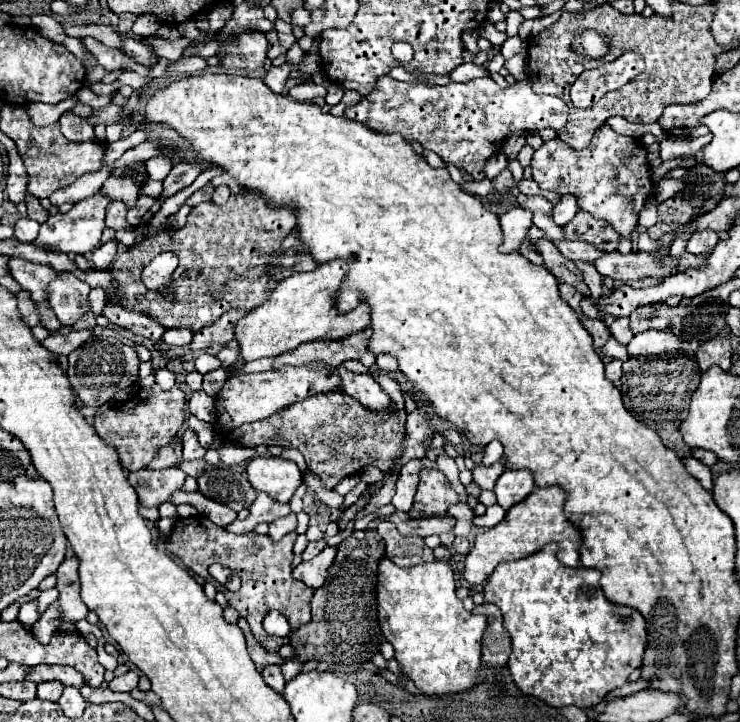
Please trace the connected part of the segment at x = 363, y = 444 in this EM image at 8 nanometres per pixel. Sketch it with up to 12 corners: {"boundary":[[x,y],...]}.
{"boundary":[[330,391],[226,431],[294,447],[326,489],[402,453],[394,409]]}

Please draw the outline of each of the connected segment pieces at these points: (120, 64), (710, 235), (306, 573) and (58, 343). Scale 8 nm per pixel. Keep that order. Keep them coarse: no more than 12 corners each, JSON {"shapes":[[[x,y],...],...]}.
{"shapes":[[[94,37],[82,43],[96,61],[106,69],[132,69],[146,75],[146,67],[138,67],[132,59],[122,57],[120,49],[106,47]],[[714,231],[688,239],[686,251],[704,257],[716,247]],[[326,545],[320,555],[302,561],[294,579],[312,589],[322,587],[336,547]],[[90,329],[49,335],[41,344],[56,355],[70,355],[92,339]]]}

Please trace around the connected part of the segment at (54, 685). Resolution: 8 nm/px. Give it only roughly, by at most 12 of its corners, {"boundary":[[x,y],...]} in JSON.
{"boundary":[[60,681],[38,683],[38,699],[58,701],[64,685]]}

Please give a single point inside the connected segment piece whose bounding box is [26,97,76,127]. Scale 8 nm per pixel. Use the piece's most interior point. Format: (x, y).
(40, 114)

